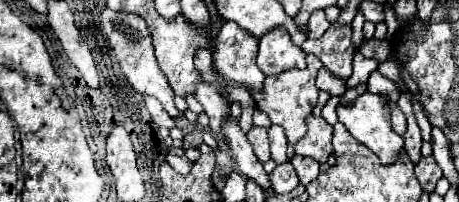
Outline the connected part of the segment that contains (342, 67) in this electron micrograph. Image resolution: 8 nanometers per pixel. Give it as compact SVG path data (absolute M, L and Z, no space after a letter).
M332 24L322 38L316 38L316 40L308 38L302 44L302 50L318 56L322 64L338 78L342 80L350 78L350 62L356 54L356 48L352 44L350 24Z

